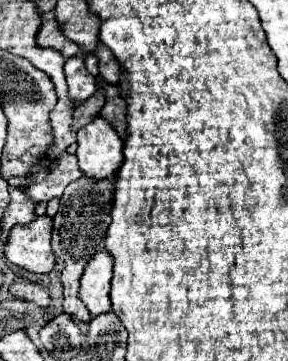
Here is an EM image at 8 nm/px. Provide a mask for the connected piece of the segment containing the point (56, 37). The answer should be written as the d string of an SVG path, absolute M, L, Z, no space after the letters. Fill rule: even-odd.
M44 20L42 28L40 28L38 36L36 36L36 42L38 42L38 46L48 46L48 48L58 50L64 58L72 58L72 56L80 54L80 46L72 44L64 36L64 32L62 32L62 28L60 28L60 24L56 20Z

